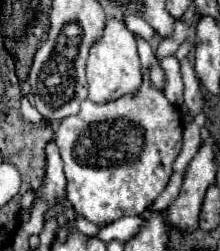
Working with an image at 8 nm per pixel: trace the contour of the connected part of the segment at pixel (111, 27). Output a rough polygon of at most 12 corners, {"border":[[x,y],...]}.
{"border":[[108,19],[86,63],[88,99],[134,93],[142,65],[134,35]]}

